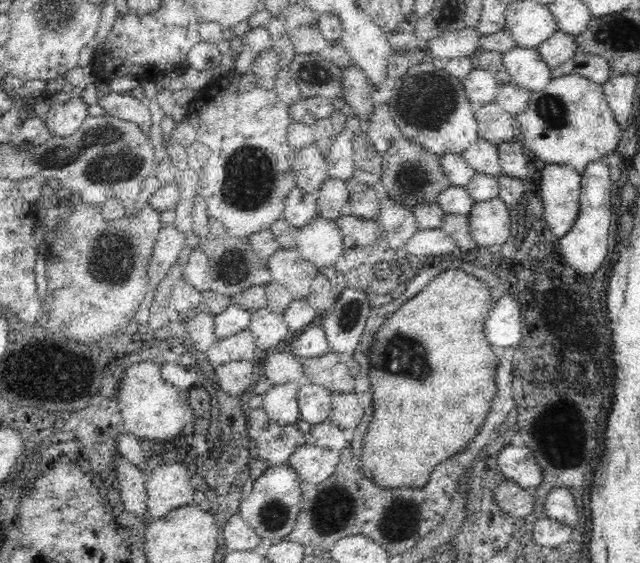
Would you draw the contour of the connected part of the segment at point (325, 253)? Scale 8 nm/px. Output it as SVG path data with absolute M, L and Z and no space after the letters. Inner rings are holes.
M318 216L299 229L296 247L316 268L334 266L344 248L342 231L335 221Z

